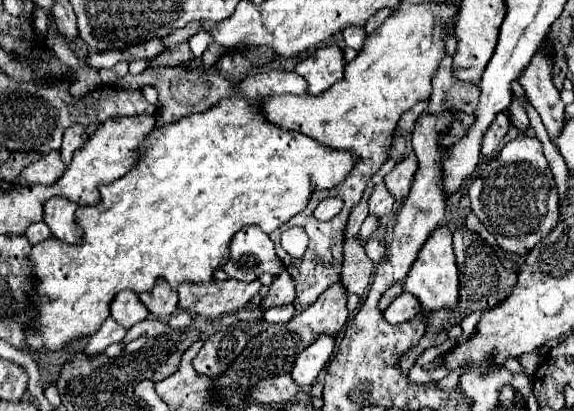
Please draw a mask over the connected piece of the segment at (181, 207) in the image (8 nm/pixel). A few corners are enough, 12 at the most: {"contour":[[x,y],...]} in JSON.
{"contour":[[297,72],[165,124],[35,244],[25,350],[93,336],[121,290],[205,284],[249,224],[355,166],[269,124]]}

